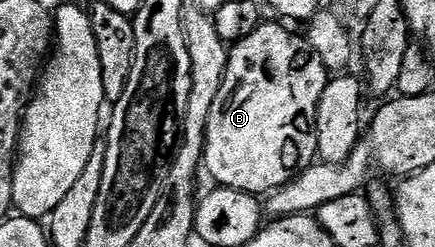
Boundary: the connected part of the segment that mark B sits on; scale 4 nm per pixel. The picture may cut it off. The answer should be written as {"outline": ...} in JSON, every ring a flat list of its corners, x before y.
{"outline":[[260,24,252,35,233,42,230,49,224,83,216,103,212,103,206,128,204,169,210,172,215,186,269,195,299,177,318,157,316,111,320,95,324,95,328,70,305,36,297,37,292,30,285,29,290,27,282,25]]}

